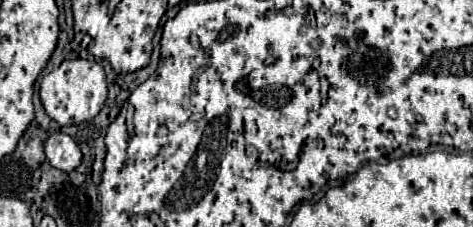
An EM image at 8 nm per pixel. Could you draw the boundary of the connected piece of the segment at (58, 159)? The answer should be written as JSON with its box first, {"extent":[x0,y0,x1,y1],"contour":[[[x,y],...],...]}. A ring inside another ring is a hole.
{"extent":[45,134,83,172],"contour":[[[67,134],[49,136],[49,140],[45,142],[45,154],[47,154],[47,160],[51,162],[51,166],[55,166],[63,172],[73,172],[83,160],[81,148]]]}

